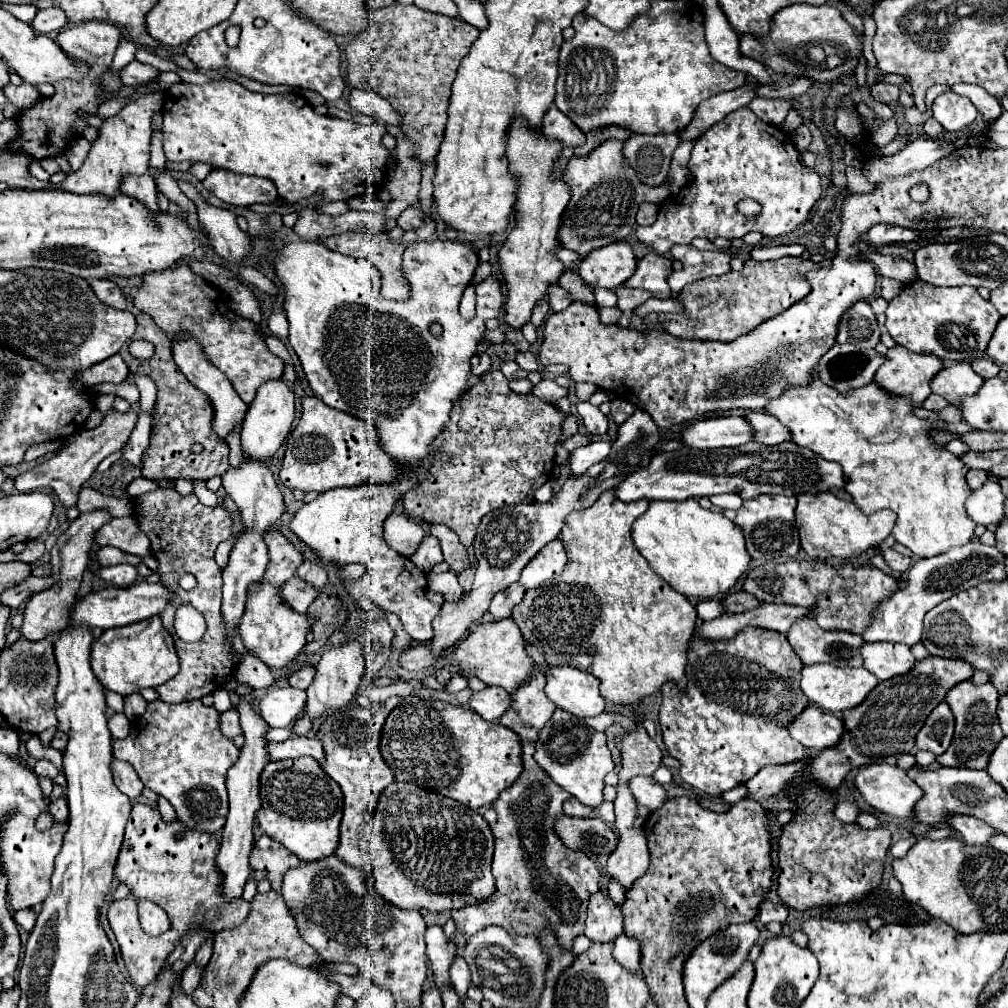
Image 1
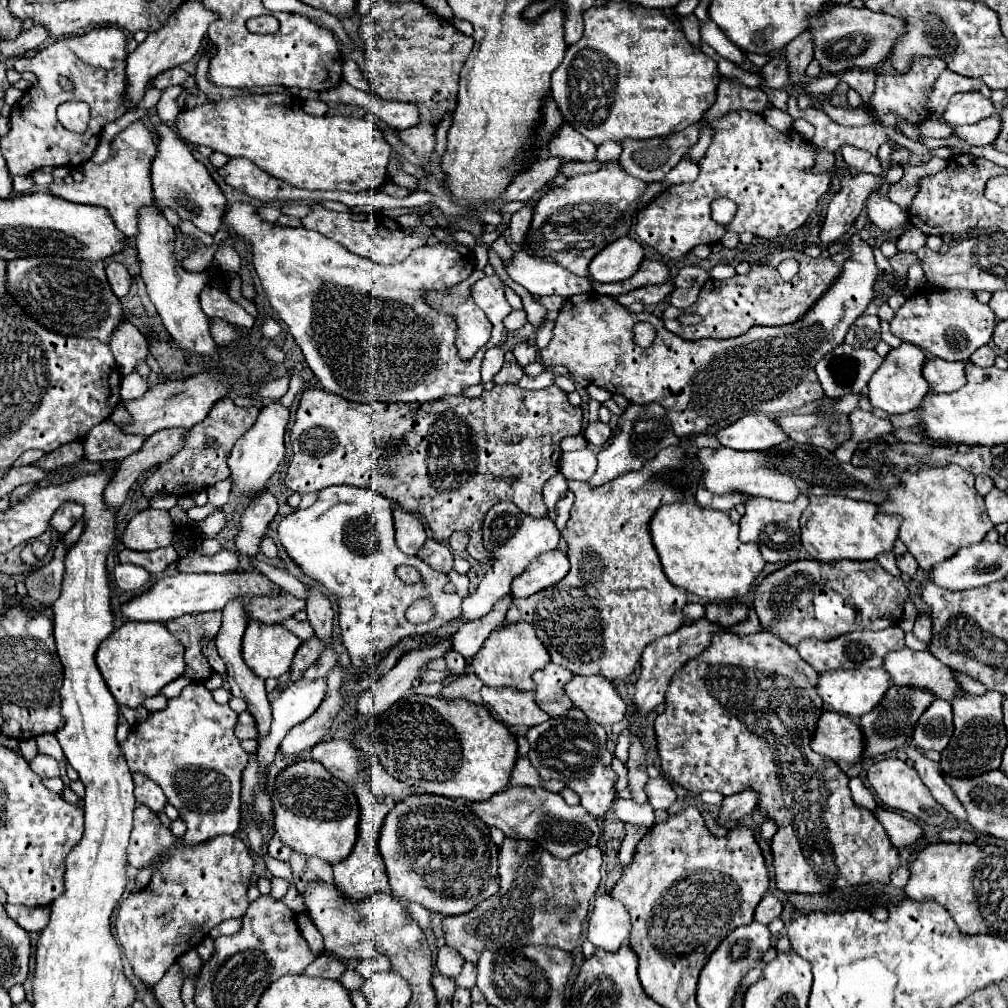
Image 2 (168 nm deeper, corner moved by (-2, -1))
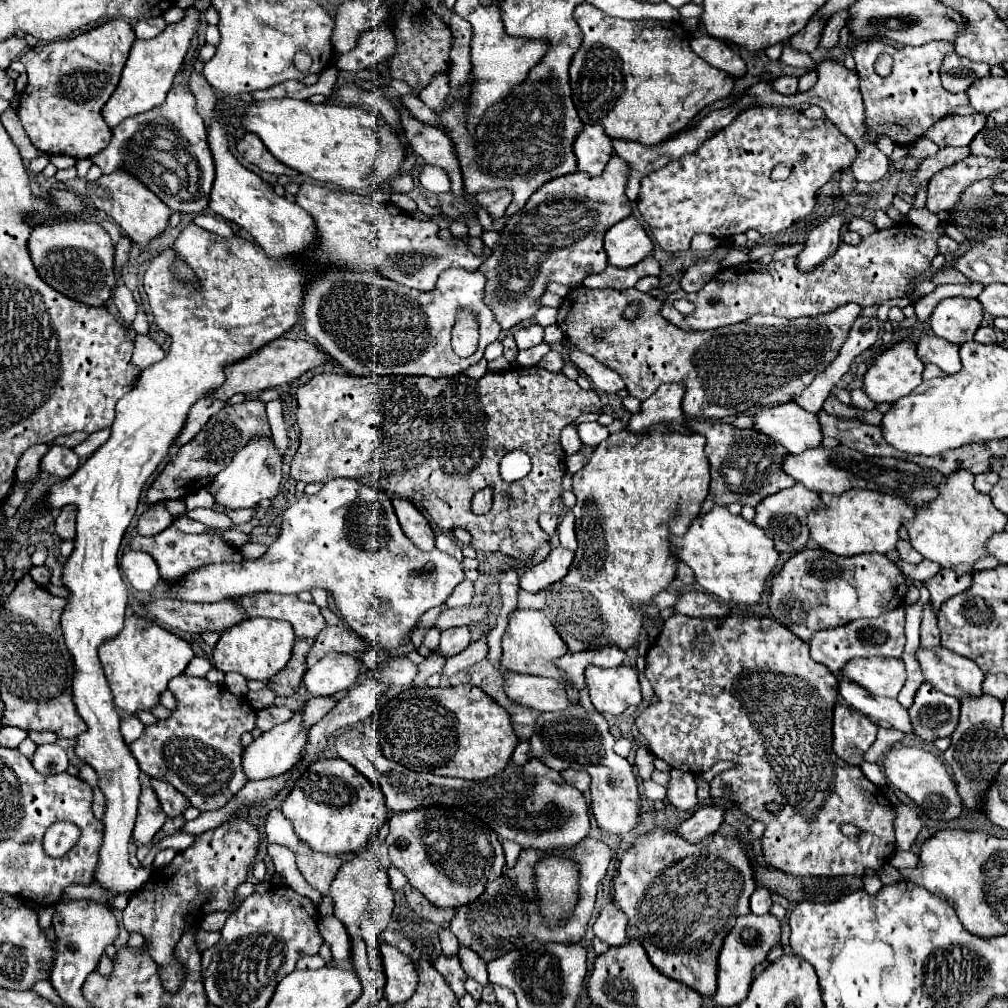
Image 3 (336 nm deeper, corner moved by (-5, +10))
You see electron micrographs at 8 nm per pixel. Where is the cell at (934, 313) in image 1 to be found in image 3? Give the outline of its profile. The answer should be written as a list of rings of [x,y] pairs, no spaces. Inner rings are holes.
[[[948,297],[938,303],[930,317],[930,327],[934,335],[962,345],[970,341],[980,327],[982,321],[982,305],[978,299],[966,297]]]

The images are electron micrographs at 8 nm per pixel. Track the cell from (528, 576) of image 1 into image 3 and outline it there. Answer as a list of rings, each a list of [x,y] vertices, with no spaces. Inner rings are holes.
[[[556,547],[550,551],[550,555],[542,563],[532,565],[530,569],[524,571],[524,575],[520,577],[520,587],[524,591],[538,593],[538,591],[546,589],[548,585],[564,579],[570,571],[572,561],[574,561],[572,551],[568,551],[564,547]]]

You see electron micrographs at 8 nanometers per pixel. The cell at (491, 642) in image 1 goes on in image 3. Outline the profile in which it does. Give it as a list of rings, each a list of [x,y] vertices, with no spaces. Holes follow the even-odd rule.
[[[518,609],[512,611],[502,639],[502,647],[504,647],[502,653],[504,669],[510,669],[514,673],[526,673],[526,675],[566,679],[566,673],[554,665],[554,659],[562,657],[568,651],[568,647],[542,611],[518,611]]]

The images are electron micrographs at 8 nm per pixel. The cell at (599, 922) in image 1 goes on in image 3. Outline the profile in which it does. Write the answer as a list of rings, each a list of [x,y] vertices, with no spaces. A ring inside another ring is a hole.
[[[608,903],[602,907],[596,923],[594,923],[594,935],[608,943],[610,947],[618,947],[626,943],[626,915],[616,909],[614,903]]]

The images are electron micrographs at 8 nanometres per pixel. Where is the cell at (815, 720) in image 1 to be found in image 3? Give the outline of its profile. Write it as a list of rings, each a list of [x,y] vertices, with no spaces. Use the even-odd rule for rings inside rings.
[[[836,705],[834,709],[834,751],[850,765],[860,765],[864,753],[876,741],[878,725],[856,709]]]

